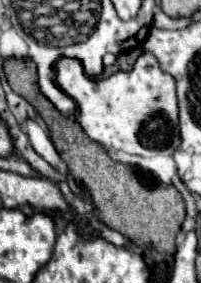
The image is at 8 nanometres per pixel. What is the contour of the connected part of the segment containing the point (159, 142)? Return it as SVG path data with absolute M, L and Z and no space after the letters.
M143 52L131 72L117 70L101 80L89 78L83 68L69 68L69 58L61 58L55 68L59 88L77 102L77 120L91 140L143 158L157 154L169 156L179 146L175 80L159 70L159 62L153 54Z

